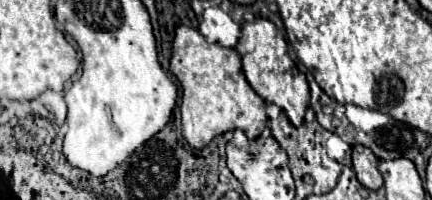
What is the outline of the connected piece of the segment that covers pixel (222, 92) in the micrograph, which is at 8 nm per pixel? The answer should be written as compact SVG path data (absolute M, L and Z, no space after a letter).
M181 25L175 31L169 69L179 79L183 89L183 137L191 147L201 149L209 145L213 137L235 129L241 129L249 139L255 139L267 127L265 101L247 83L241 67L241 57L235 49L221 47L219 43L209 43L199 33L199 29Z

